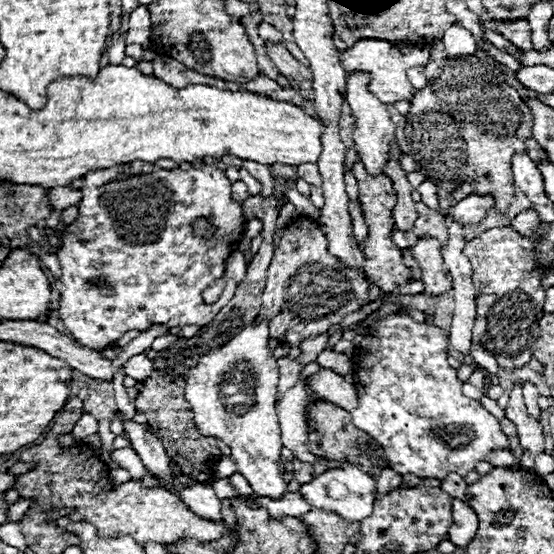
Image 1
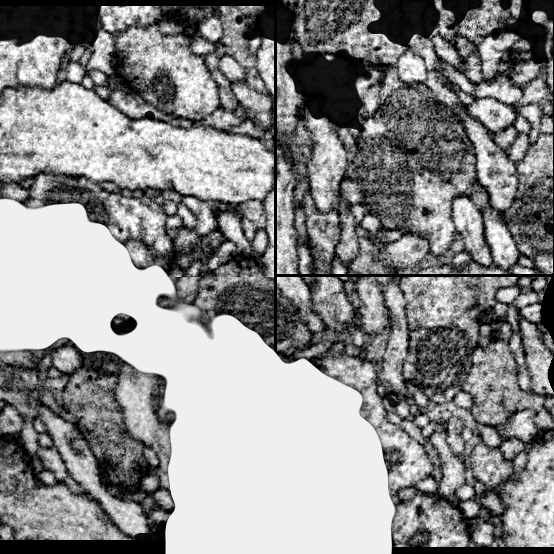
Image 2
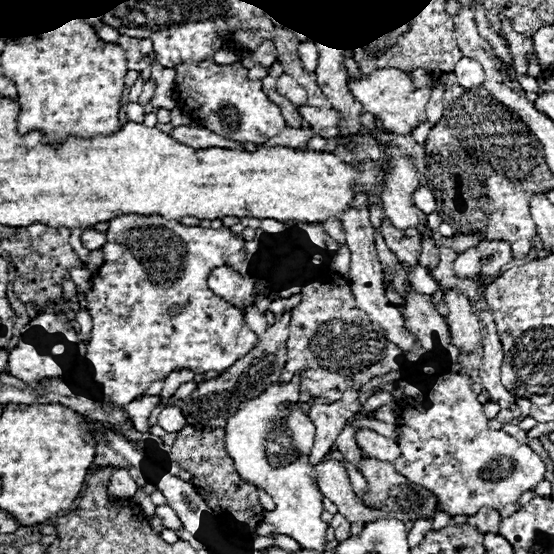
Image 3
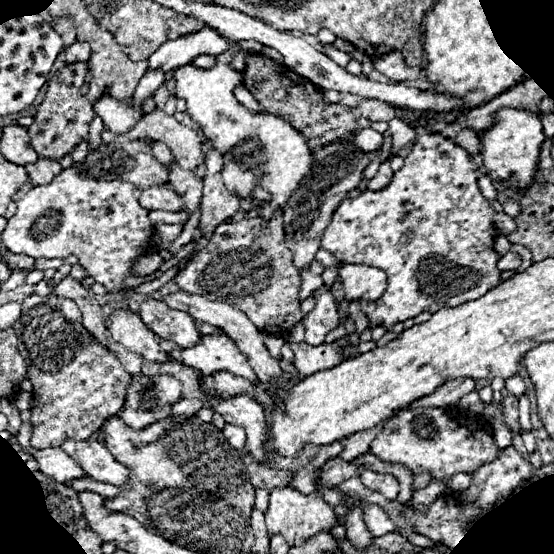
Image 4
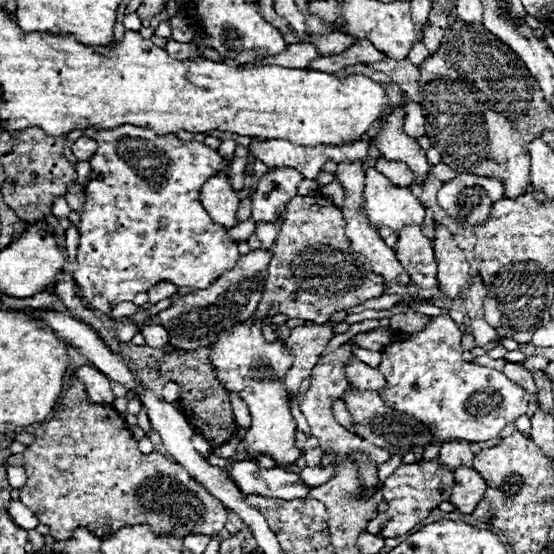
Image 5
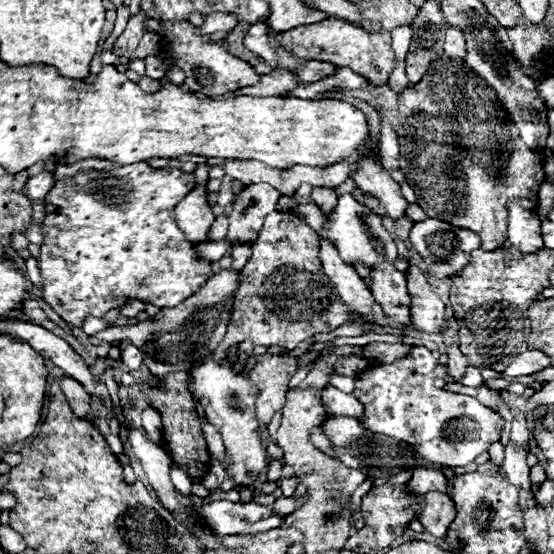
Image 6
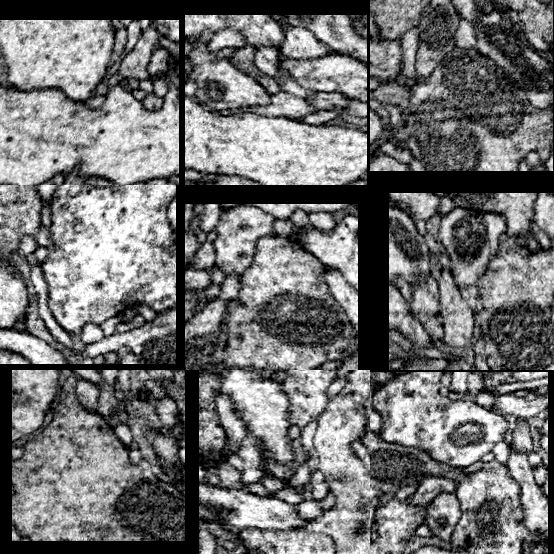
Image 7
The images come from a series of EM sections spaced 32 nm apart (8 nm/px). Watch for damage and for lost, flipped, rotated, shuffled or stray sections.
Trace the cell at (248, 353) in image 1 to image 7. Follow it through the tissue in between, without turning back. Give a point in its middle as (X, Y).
(263, 406)

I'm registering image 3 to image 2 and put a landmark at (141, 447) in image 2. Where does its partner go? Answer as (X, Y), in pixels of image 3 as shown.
(255, 494)

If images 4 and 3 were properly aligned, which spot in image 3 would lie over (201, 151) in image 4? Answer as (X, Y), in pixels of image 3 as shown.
(323, 471)

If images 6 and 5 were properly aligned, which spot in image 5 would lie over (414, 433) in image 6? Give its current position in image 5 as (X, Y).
(440, 409)

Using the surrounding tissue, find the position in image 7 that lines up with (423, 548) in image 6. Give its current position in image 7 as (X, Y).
(432, 553)

